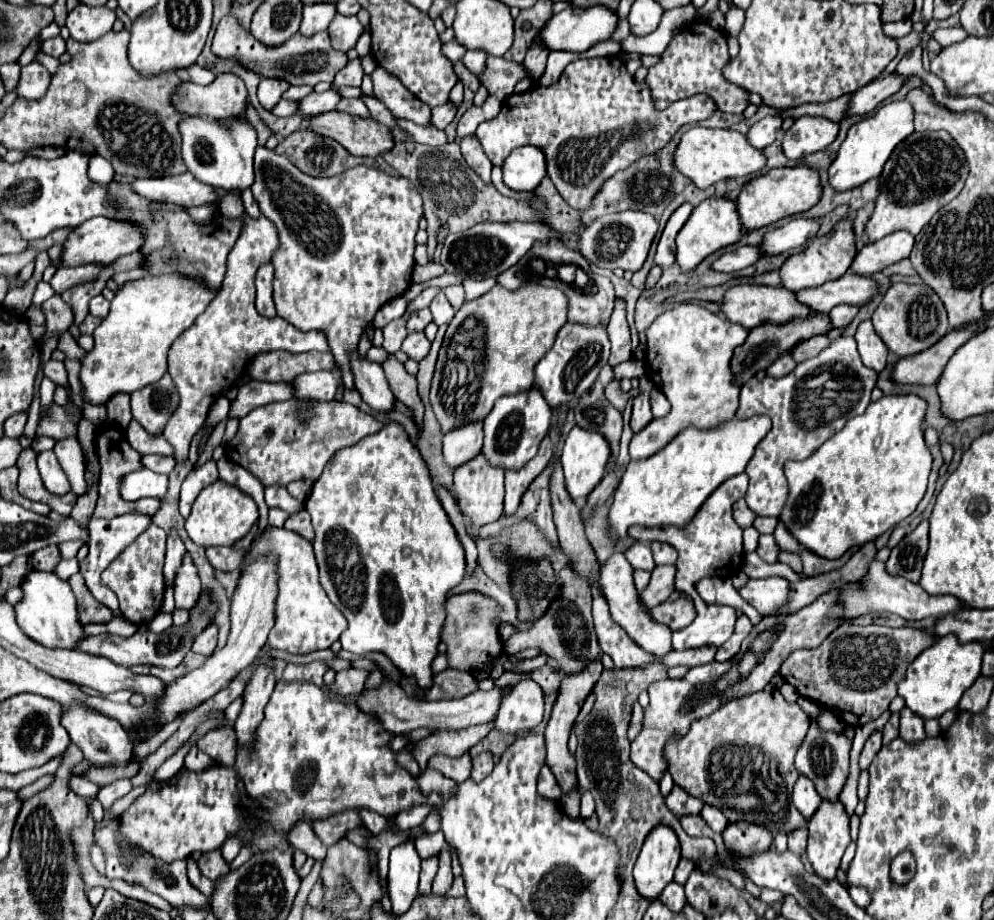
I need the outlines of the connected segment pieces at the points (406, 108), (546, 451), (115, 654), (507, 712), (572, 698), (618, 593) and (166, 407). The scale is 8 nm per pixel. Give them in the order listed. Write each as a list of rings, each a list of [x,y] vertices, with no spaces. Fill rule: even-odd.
[[[375,68],[371,74],[373,78],[373,92],[375,98],[381,100],[395,118],[407,118],[421,126],[431,126],[431,108],[427,104],[421,104],[417,96],[413,96],[397,76],[385,72],[383,68]]]
[[[543,438],[539,452],[533,460],[529,460],[521,470],[517,472],[505,472],[505,514],[517,512],[521,506],[521,496],[527,492],[529,484],[547,468],[553,454],[553,446],[549,438]]]
[[[207,592],[201,594],[197,606],[191,610],[191,620],[185,626],[171,626],[161,634],[153,634],[153,632],[137,632],[129,638],[121,638],[121,636],[109,636],[109,634],[101,634],[101,636],[85,636],[85,640],[81,640],[81,644],[77,644],[75,650],[79,652],[89,652],[95,656],[105,656],[109,660],[113,660],[119,666],[131,668],[137,664],[155,664],[161,668],[175,668],[177,664],[181,664],[183,656],[191,650],[191,642],[193,638],[213,622],[215,618],[215,610],[217,606],[211,602],[211,598],[207,596]]]
[[[521,680],[503,700],[493,728],[505,734],[523,734],[533,730],[545,712],[545,694],[533,680]]]
[[[593,662],[589,664],[583,672],[575,674],[575,676],[565,676],[563,682],[561,682],[561,688],[559,688],[559,696],[557,696],[557,702],[553,706],[553,714],[551,714],[551,720],[545,728],[545,740],[547,740],[547,766],[551,768],[551,772],[555,774],[555,778],[559,780],[561,784],[561,790],[563,792],[569,792],[571,788],[577,786],[577,776],[575,776],[575,758],[573,754],[567,750],[567,738],[569,738],[569,732],[571,732],[571,726],[577,718],[577,712],[581,708],[581,704],[585,702],[587,694],[591,692],[591,688],[595,686],[599,674],[601,674],[601,662]]]
[[[613,554],[603,566],[601,566],[601,578],[599,584],[603,588],[603,594],[609,602],[611,618],[647,652],[655,656],[665,656],[671,650],[671,630],[665,628],[665,624],[657,624],[651,616],[651,610],[641,604],[641,596],[637,588],[633,588],[633,566],[627,562],[623,554]]]
[[[165,374],[159,382],[131,394],[133,418],[153,436],[163,432],[175,408],[177,408],[177,392],[169,374]]]

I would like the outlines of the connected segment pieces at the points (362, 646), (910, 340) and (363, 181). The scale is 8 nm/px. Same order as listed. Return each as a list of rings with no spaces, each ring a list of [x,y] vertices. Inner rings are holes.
[[[389,422],[379,432],[375,432],[371,436],[359,440],[357,444],[337,450],[329,458],[323,474],[313,482],[311,492],[309,492],[307,500],[305,500],[305,510],[311,514],[311,520],[313,520],[313,530],[315,530],[313,546],[315,546],[315,558],[317,558],[317,564],[319,564],[321,584],[323,584],[329,600],[349,620],[349,628],[339,638],[341,644],[343,644],[343,648],[349,650],[349,652],[353,652],[353,654],[383,652],[395,664],[395,668],[399,668],[405,676],[415,676],[419,688],[429,688],[431,686],[431,676],[433,676],[431,662],[437,656],[437,644],[441,640],[441,628],[443,628],[443,622],[445,622],[445,606],[443,604],[447,600],[447,592],[453,586],[457,586],[461,582],[463,574],[465,574],[465,552],[463,552],[463,546],[459,542],[459,536],[457,536],[453,524],[449,522],[447,512],[443,510],[443,506],[441,506],[441,502],[439,502],[439,498],[435,494],[429,466],[423,460],[419,448],[409,440],[409,434],[403,428],[403,424]]]
[[[891,284],[885,292],[881,304],[873,312],[873,326],[887,348],[901,356],[917,354],[929,346],[933,346],[939,338],[943,338],[949,330],[947,312],[941,298],[927,284]]]
[[[257,146],[255,150],[255,182],[251,190],[261,214],[267,216],[279,232],[281,244],[271,260],[275,266],[273,300],[277,314],[303,332],[323,330],[329,338],[335,362],[343,370],[345,388],[353,388],[347,354],[357,348],[359,336],[375,312],[385,302],[401,296],[411,284],[415,232],[423,216],[419,192],[407,178],[395,178],[367,166],[355,166],[333,178],[313,178],[265,146]]]

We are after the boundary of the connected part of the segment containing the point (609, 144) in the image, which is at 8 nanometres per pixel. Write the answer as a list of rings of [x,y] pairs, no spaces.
[[[609,56],[609,58],[575,60],[565,68],[557,84],[547,86],[547,88],[533,86],[529,88],[529,92],[505,98],[501,112],[493,120],[479,124],[475,134],[485,154],[495,166],[501,166],[505,158],[511,154],[511,150],[525,146],[525,144],[543,148],[547,156],[547,176],[553,180],[563,200],[575,210],[585,210],[589,208],[589,200],[597,196],[597,188],[601,188],[601,184],[605,184],[609,176],[613,176],[619,170],[625,170],[629,164],[633,164],[641,156],[647,156],[665,148],[665,144],[669,144],[673,134],[683,124],[701,122],[713,116],[715,112],[717,112],[717,104],[713,104],[713,100],[709,100],[709,96],[705,94],[683,98],[671,104],[667,110],[657,112],[651,102],[649,86],[645,82],[637,84],[633,76],[625,70],[625,64],[617,56]]]

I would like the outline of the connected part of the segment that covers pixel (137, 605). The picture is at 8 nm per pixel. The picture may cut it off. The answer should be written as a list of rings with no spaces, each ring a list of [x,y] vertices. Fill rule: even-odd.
[[[151,524],[133,544],[129,544],[101,574],[101,584],[111,588],[119,598],[119,610],[123,618],[141,626],[149,624],[161,610],[165,578],[163,578],[163,558],[165,558],[167,532]]]

